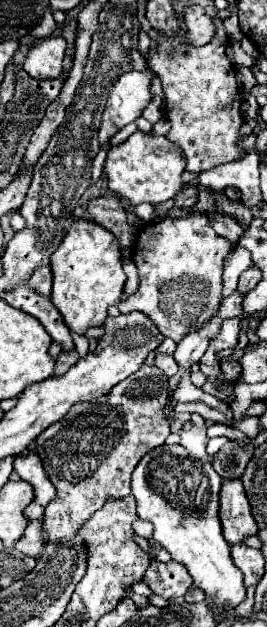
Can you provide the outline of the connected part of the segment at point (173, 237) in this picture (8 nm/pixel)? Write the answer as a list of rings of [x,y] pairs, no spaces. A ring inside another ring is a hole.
[[[186,188],[175,198],[175,206],[192,210],[180,220],[148,222],[134,244],[134,264],[140,274],[140,290],[120,302],[120,312],[144,312],[162,336],[180,342],[186,334],[200,330],[220,308],[222,302],[222,270],[224,258],[232,244],[214,232],[206,212],[194,210],[198,200],[196,188]]]

